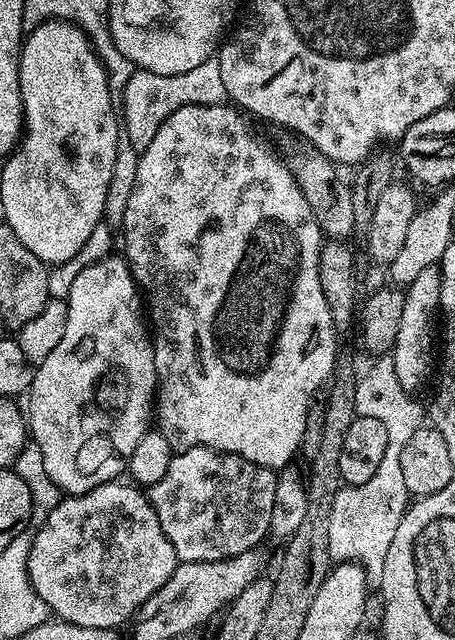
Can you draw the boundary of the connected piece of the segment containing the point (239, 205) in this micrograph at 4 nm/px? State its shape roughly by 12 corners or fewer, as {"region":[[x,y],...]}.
{"region":[[229,103],[140,150],[155,425],[280,471],[339,358],[323,234]]}

